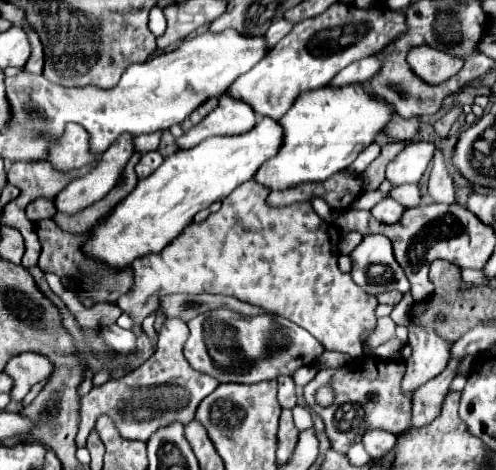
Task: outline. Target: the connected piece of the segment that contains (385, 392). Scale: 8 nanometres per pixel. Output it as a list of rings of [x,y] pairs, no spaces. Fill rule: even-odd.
[[[364,355],[338,371],[320,369],[304,387],[304,399],[310,405],[310,409],[322,417],[326,425],[326,435],[336,453],[346,453],[354,443],[362,439],[362,435],[368,429],[384,429],[390,433],[400,433],[408,427],[410,399],[406,399],[406,395],[402,395],[400,391],[404,369],[406,369],[404,361],[386,361],[380,357]],[[321,382],[332,383],[336,391],[336,399],[330,407],[320,407],[314,401],[315,388],[319,388]]]

